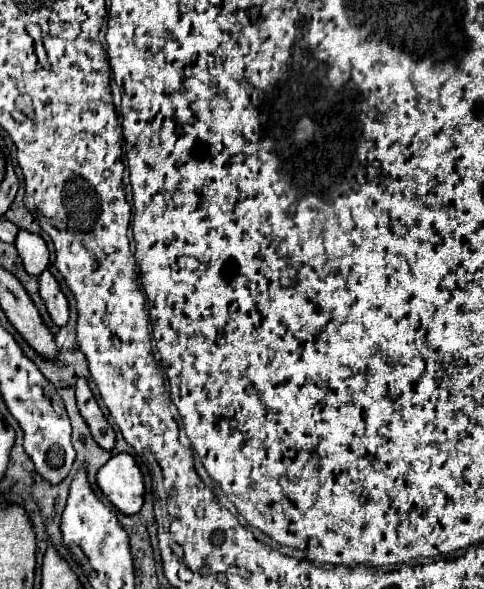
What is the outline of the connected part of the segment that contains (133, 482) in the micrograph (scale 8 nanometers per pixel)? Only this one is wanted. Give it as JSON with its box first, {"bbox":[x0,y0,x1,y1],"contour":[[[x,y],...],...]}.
{"bbox":[97,453,143,515],"contour":[[[117,453],[97,473],[97,485],[103,495],[125,515],[139,513],[143,505],[143,475],[135,459]]]}

